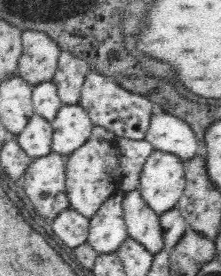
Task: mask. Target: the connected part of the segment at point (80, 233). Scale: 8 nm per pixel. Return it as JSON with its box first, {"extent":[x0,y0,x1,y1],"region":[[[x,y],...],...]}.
{"extent":[52,206,89,250],"region":[[[70,206],[52,221],[52,230],[66,246],[74,250],[87,242],[89,220]]]}

